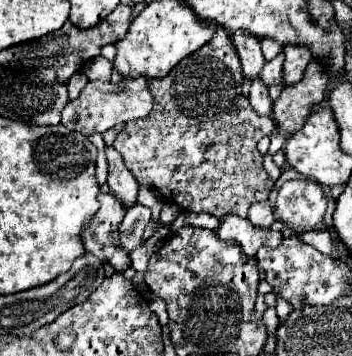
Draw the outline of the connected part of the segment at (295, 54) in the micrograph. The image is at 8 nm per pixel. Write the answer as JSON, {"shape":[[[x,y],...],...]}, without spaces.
{"shape":[[[289,45],[285,47],[285,85],[293,85],[301,81],[305,67],[313,59],[313,53],[309,47],[303,45]]]}

